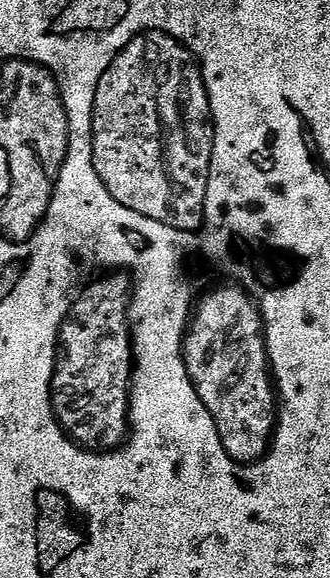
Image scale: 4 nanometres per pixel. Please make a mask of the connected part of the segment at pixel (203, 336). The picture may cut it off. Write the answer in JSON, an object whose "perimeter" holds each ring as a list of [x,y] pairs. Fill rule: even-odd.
{"perimeter":[[[221,289],[211,293],[199,307],[195,317],[193,333],[187,341],[187,369],[182,369],[181,377],[189,379],[197,386],[197,395],[202,412],[209,418],[210,424],[219,432],[221,447],[229,447],[231,453],[237,457],[253,457],[263,447],[263,437],[269,427],[269,391],[263,373],[247,373],[247,359],[249,359],[249,341],[251,335],[257,331],[257,319],[247,309],[245,297],[239,295],[235,289]]]}

